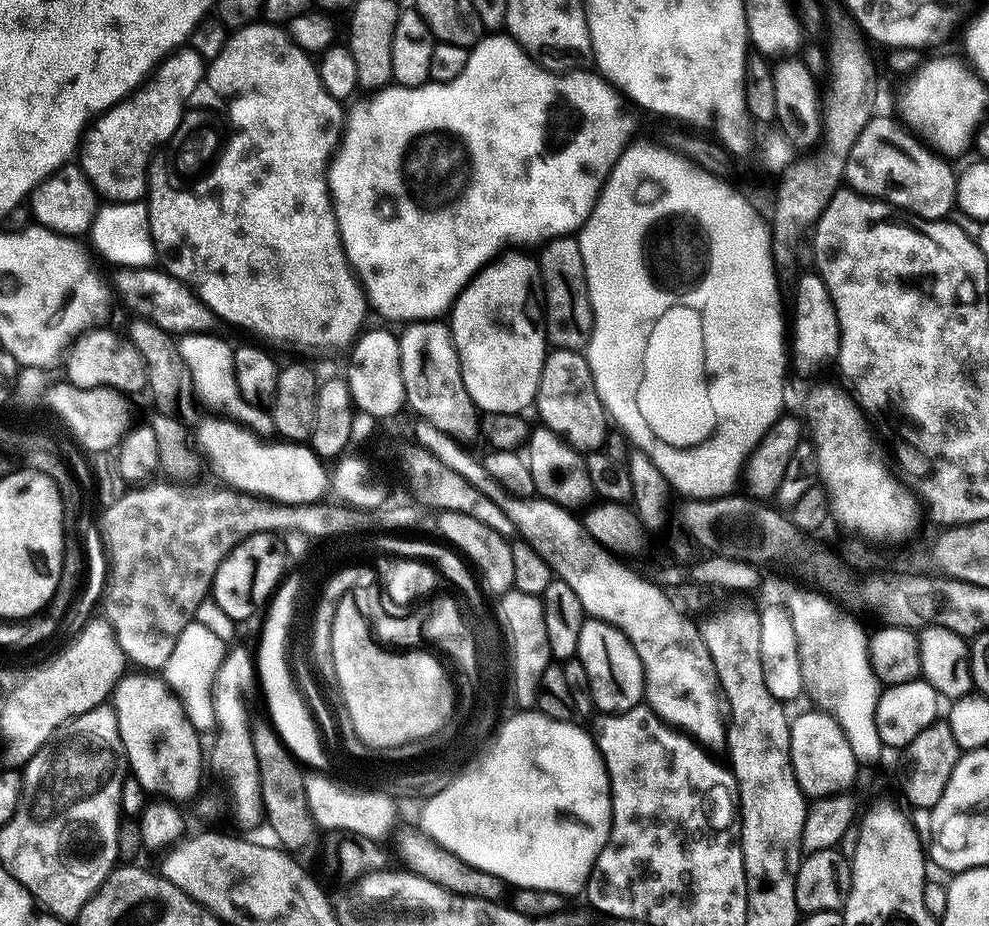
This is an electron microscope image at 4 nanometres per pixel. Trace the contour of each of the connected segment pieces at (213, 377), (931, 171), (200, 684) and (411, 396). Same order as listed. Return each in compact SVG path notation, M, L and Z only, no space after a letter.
M194 332L179 337L178 347L182 354L182 362L188 367L188 376L192 379L192 391L221 417L234 420L253 435L268 438L275 433L276 427L272 421L271 411L265 410L259 404L246 402L238 390L238 382L234 378L233 345L219 340L219 335Z
M876 114L866 122L866 126L858 134L858 142L854 142L850 150L844 167L847 187L874 200L884 200L893 208L920 216L923 220L943 220L949 215L948 211L956 208L957 173L952 172L951 166L948 165L951 163L945 157L937 154L923 140L913 135L899 119L896 120Z
M193 622L178 634L178 643L174 646L174 654L166 662L162 670L162 679L172 693L180 699L180 704L187 714L188 720L201 734L213 731L216 714L214 712L214 702L212 701L212 687L214 678L218 674L218 666L222 666L226 643L212 628L207 628L204 624Z
M439 319L434 320L417 320L409 323L408 328L403 333L399 333L400 341L400 361L402 362L402 382L404 383L404 398L407 407L413 408L417 412L420 420L430 422L438 426L447 436L453 436L454 439L461 442L469 442L481 435L480 418L481 413L478 411L476 403L470 398L466 390L466 382L462 382L462 366L456 353L456 347L452 341L452 329L447 323Z

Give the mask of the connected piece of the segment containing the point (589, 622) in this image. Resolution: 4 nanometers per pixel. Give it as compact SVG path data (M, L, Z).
M585 619L582 634L578 634L576 656L586 666L586 678L592 691L592 703L604 714L625 712L645 699L644 667L634 646L620 628L601 620Z

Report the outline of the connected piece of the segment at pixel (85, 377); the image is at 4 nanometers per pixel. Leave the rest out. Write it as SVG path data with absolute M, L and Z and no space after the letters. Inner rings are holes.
M97 326L91 332L85 332L77 340L72 341L72 347L66 353L66 364L68 360L67 383L79 388L113 388L115 392L133 394L143 393L148 387L148 368L144 364L142 354L132 345L131 339L119 336L116 332L107 332L107 327Z

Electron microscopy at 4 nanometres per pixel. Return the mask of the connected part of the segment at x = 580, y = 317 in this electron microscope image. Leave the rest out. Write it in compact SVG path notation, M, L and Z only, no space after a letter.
M575 235L559 236L539 249L540 280L544 284L544 335L553 349L584 352L594 330L594 310L582 262L582 246Z

